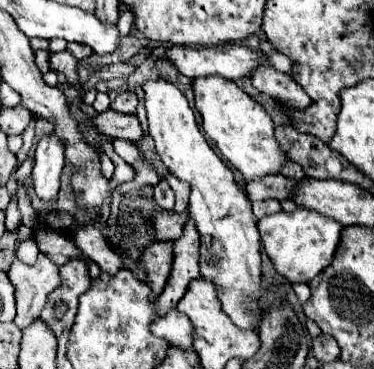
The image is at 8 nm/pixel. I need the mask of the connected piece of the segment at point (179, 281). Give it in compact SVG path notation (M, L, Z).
M189 219L181 239L173 243L173 269L163 293L155 299L155 313L163 317L185 295L187 285L199 277L199 233Z

